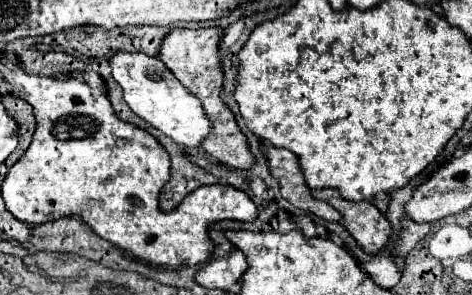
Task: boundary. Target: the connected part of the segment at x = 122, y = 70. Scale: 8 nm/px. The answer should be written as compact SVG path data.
M114 51L110 55L110 67L114 81L124 91L126 103L138 117L160 129L182 147L198 147L202 139L206 139L210 133L210 119L202 111L198 97L188 93L186 87L182 87L182 83L170 73L170 69L166 69L158 57L150 57L146 53Z

